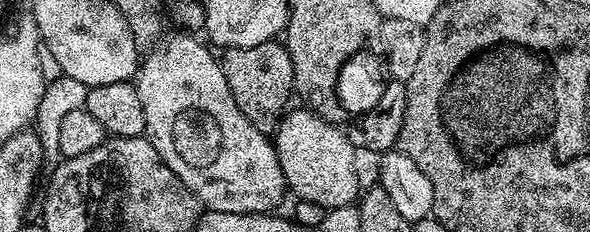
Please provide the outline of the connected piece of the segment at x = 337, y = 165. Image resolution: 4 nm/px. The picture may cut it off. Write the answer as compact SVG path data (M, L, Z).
M308 109L300 110L290 110L278 123L275 132L275 146L286 188L292 194L294 191L297 199L315 201L315 205L326 209L350 206L359 195L359 155L353 142L338 124L325 122Z

